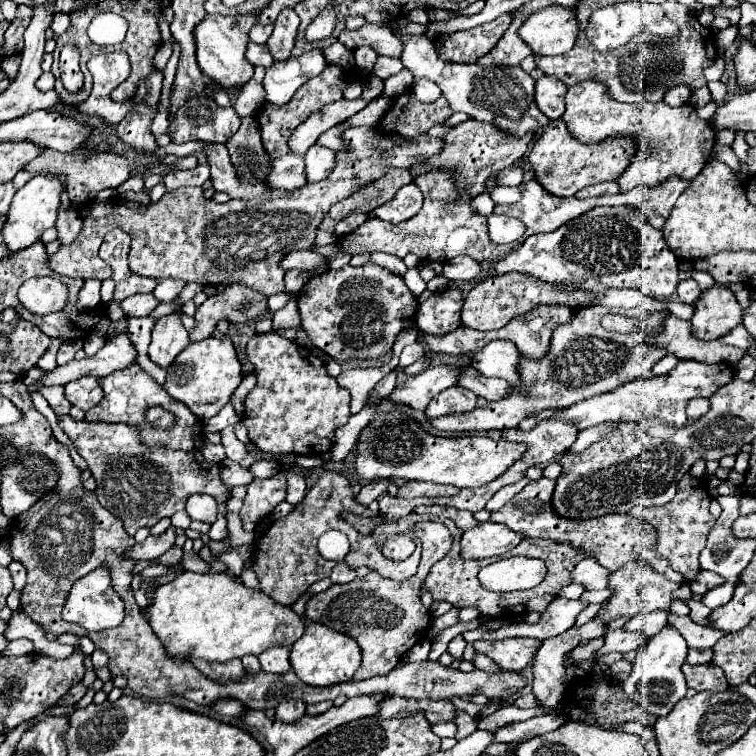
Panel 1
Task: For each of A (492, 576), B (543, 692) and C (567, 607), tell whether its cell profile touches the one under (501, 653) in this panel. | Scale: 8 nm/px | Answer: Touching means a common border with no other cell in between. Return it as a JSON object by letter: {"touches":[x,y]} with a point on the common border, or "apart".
{"A":"apart","B":{"touches":[535,652]},"C":{"touches":[508,637]}}

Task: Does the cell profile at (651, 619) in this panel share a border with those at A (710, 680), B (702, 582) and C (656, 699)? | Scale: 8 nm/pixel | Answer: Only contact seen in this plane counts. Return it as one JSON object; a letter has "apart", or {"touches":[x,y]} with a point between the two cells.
{"A":"apart","B":"apart","C":{"touches":[658,631]}}

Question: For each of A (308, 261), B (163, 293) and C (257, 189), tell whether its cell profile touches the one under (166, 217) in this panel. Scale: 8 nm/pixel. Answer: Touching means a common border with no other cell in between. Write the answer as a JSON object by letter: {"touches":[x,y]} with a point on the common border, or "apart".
{"A":{"touches":[286,254]},"B":{"touches":[173,277]},"C":{"touches":[251,198]}}

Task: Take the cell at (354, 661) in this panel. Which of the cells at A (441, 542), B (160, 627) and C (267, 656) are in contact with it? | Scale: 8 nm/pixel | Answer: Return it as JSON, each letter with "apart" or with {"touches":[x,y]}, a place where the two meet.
{"A":{"touches":[344,634]},"B":{"touches":[299,636]},"C":{"touches":[289,658]}}

